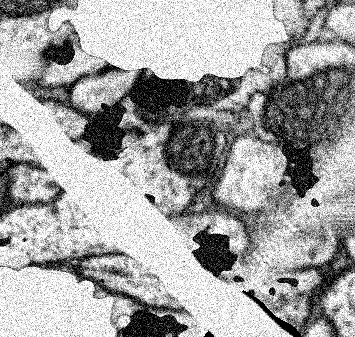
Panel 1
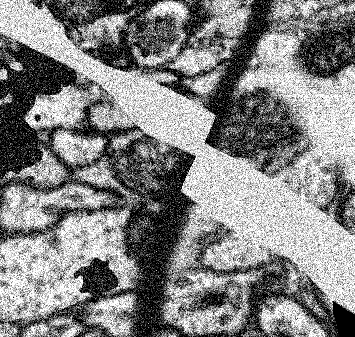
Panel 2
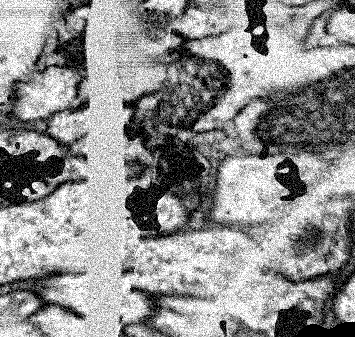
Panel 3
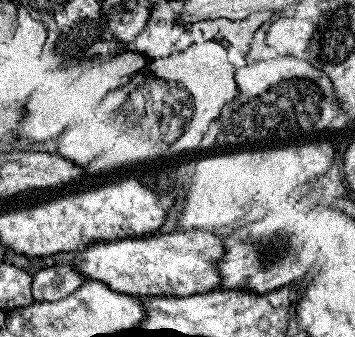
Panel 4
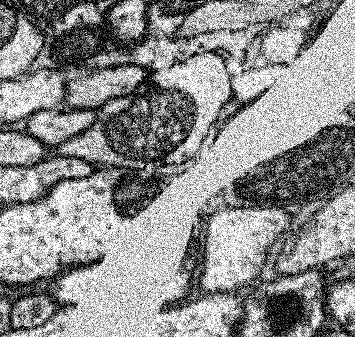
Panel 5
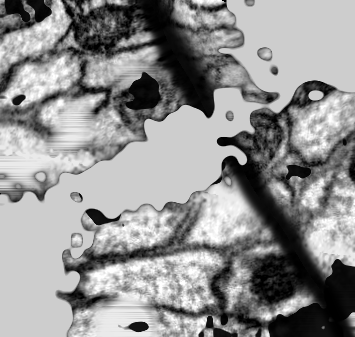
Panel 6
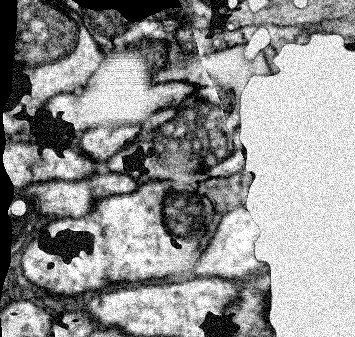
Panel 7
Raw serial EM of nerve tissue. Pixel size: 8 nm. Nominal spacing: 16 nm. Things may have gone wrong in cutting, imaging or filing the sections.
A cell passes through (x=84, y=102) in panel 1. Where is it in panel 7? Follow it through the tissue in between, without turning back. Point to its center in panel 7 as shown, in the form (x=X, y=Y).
(x=100, y=144)

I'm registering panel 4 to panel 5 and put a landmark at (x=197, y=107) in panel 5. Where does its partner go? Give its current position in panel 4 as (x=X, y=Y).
(x=197, y=100)

